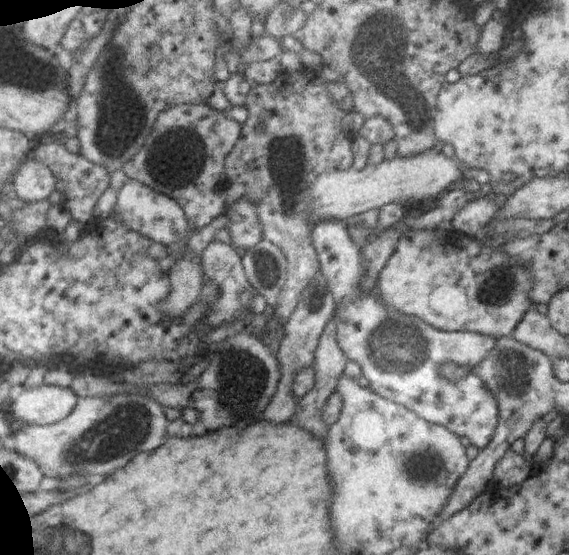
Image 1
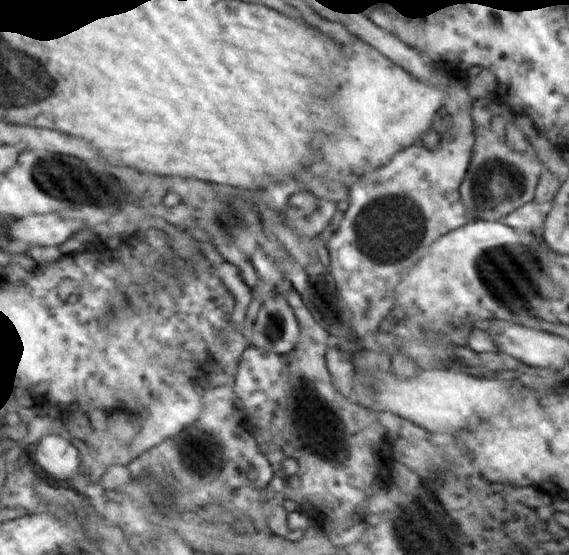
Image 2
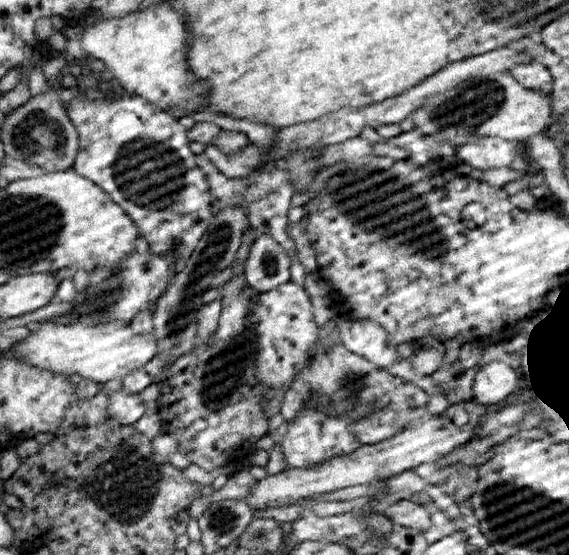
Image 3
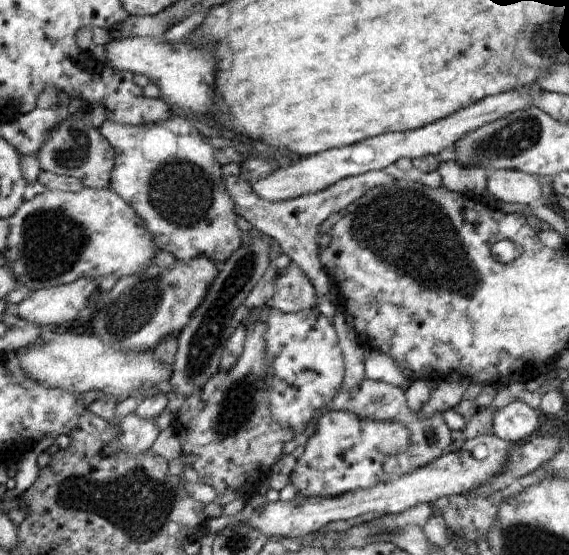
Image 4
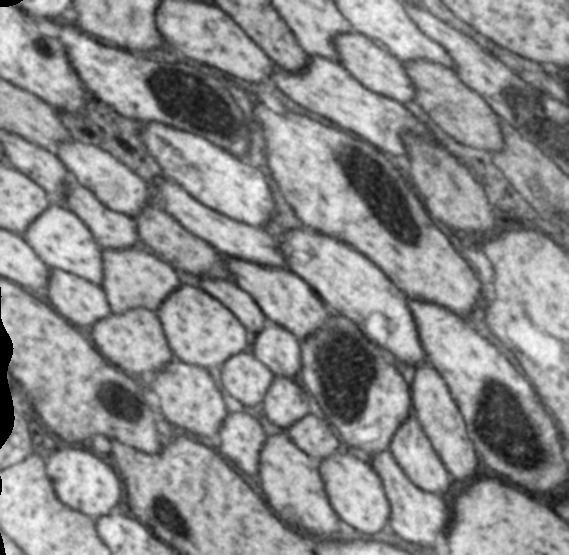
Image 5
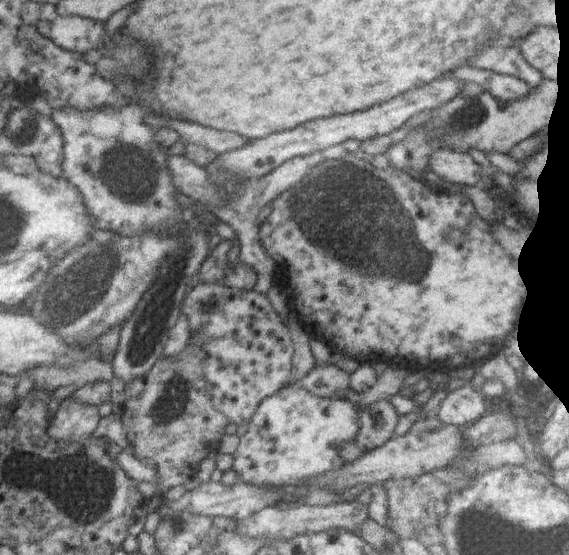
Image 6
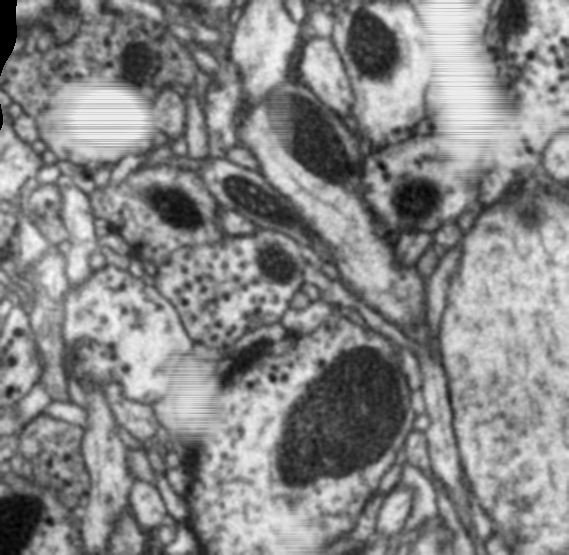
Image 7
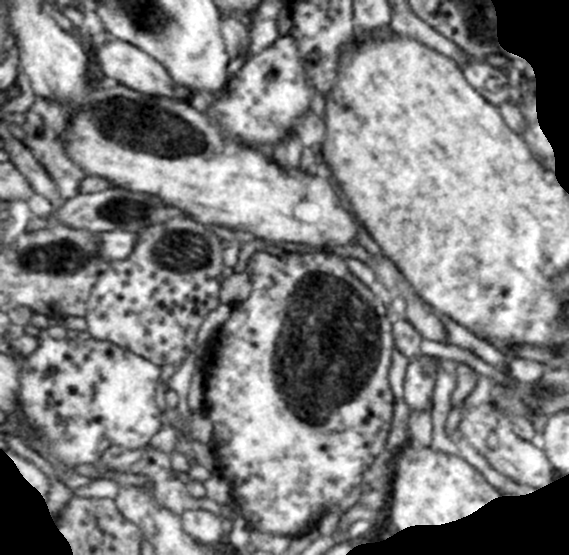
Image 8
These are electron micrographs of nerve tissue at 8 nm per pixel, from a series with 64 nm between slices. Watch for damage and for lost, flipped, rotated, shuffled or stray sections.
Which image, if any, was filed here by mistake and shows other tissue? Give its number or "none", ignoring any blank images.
5

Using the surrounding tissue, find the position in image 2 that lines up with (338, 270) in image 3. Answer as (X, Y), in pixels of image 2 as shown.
(208, 337)

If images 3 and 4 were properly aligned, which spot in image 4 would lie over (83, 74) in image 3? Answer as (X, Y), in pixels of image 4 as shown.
(121, 89)

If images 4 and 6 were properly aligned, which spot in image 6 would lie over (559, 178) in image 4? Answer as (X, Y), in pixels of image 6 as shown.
(507, 161)

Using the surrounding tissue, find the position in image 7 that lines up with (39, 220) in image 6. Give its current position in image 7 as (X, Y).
(379, 105)

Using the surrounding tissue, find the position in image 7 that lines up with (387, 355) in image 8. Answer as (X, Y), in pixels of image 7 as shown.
(391, 456)

